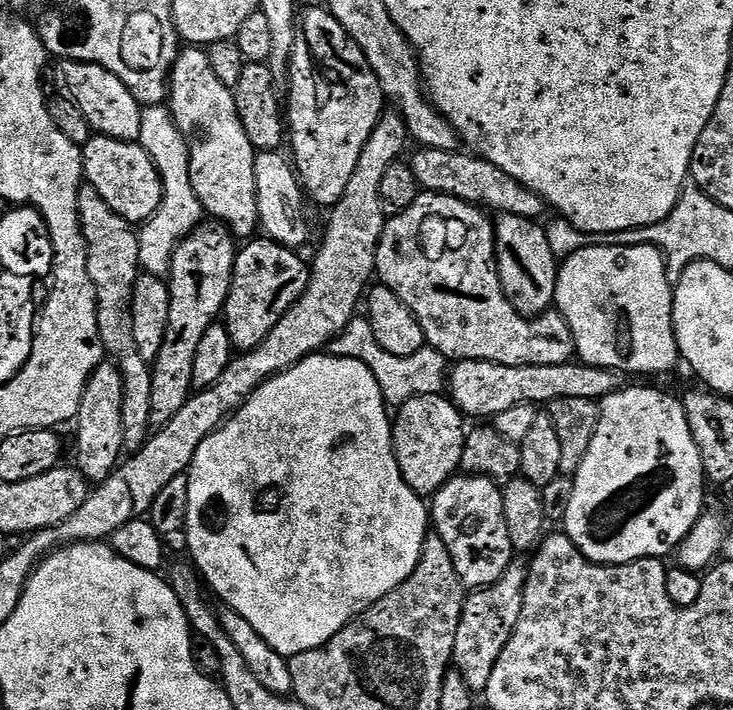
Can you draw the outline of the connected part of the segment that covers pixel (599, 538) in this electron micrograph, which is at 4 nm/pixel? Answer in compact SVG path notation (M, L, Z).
M621 387L619 392L605 396L599 401L599 416L597 418L597 428L594 430L593 440L590 442L589 450L582 459L581 468L577 470L573 479L574 494L571 495L570 506L567 507L566 516L562 521L563 531L574 542L574 546L588 560L593 560L595 564L633 564L636 560L650 560L661 558L667 554L675 553L680 544L690 534L690 530L699 522L706 505L704 500L704 463L700 457L698 446L690 434L688 419L684 413L684 405L679 399L667 396L664 392L659 392L656 388L628 388Z

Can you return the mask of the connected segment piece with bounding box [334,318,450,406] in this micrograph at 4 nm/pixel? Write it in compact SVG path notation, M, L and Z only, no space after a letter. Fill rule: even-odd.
M354 318L336 336L335 355L342 358L354 358L362 362L376 376L378 386L384 395L384 402L389 406L404 405L410 398L419 396L439 396L445 391L450 375L449 361L438 350L425 346L418 354L399 356L390 354L378 346L374 330L366 318Z

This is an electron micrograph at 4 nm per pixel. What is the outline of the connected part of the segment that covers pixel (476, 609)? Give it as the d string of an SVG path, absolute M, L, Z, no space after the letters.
M513 559L512 565L498 582L494 582L489 588L475 589L469 595L472 597L463 601L464 612L460 616L460 625L456 631L454 653L454 662L459 669L480 668L481 677L487 678L498 662L506 642L510 642L522 614L524 587L528 577L528 564L520 560L523 559Z

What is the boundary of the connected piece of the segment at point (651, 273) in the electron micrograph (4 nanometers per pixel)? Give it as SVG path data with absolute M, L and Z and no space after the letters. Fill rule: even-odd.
M616 245L616 246L590 246L578 249L576 253L563 257L556 274L556 296L554 308L564 321L570 326L570 334L576 343L576 356L590 366L605 368L611 372L627 374L633 372L636 376L656 376L659 372L668 372L677 363L681 363L680 348L676 345L676 331L672 321L672 293L674 291L673 281L668 275L668 266L665 263L665 255L654 245Z

